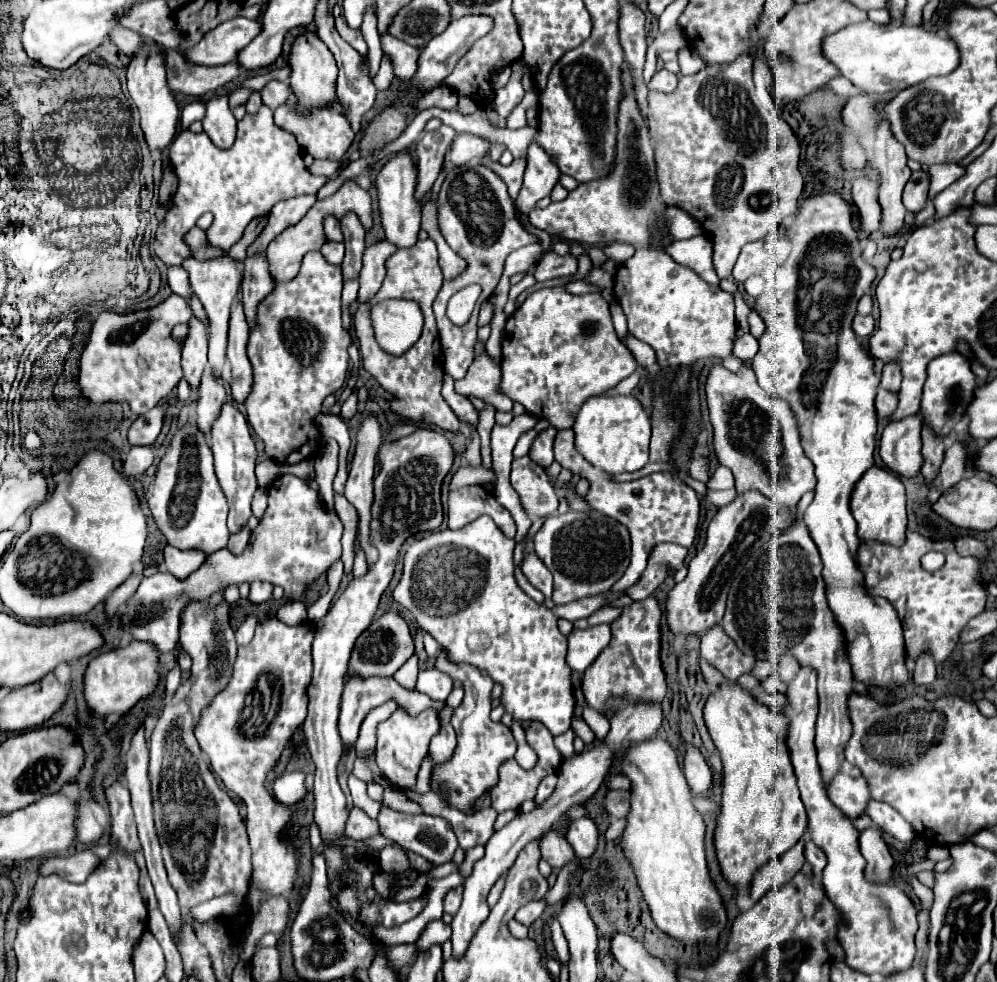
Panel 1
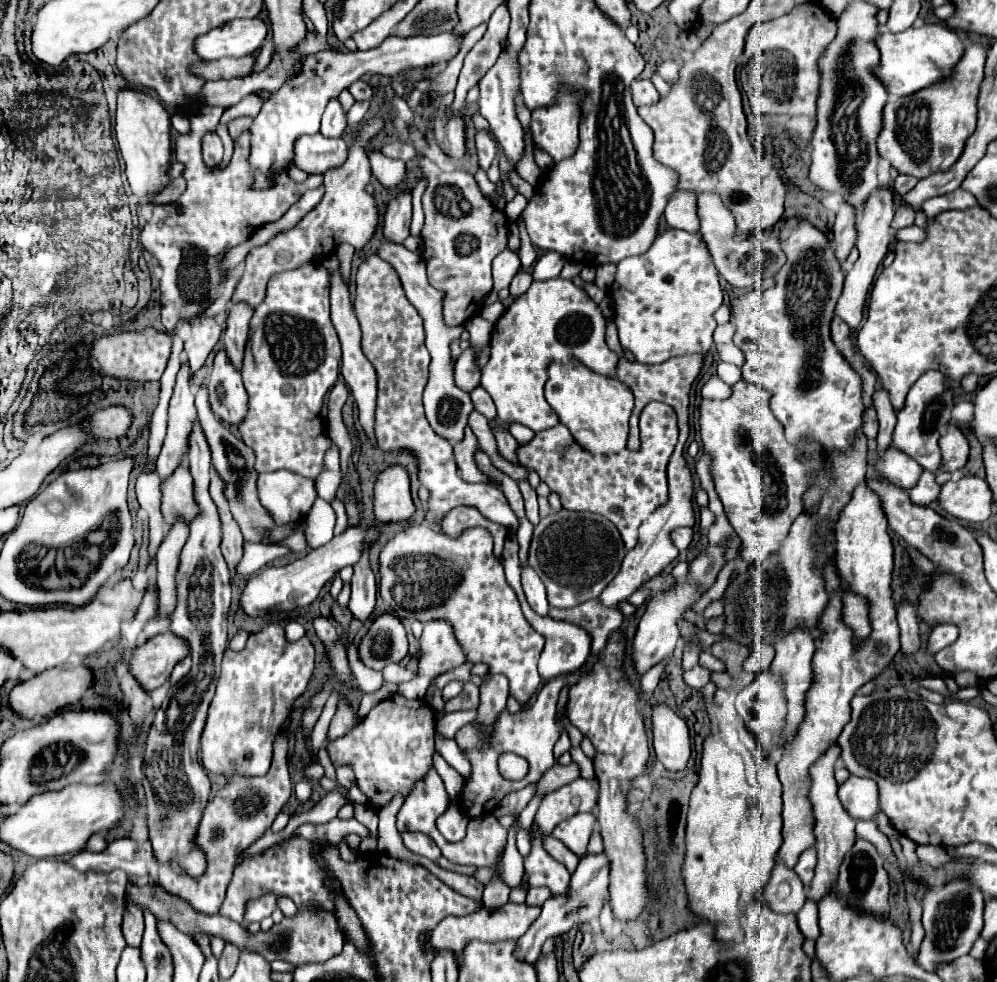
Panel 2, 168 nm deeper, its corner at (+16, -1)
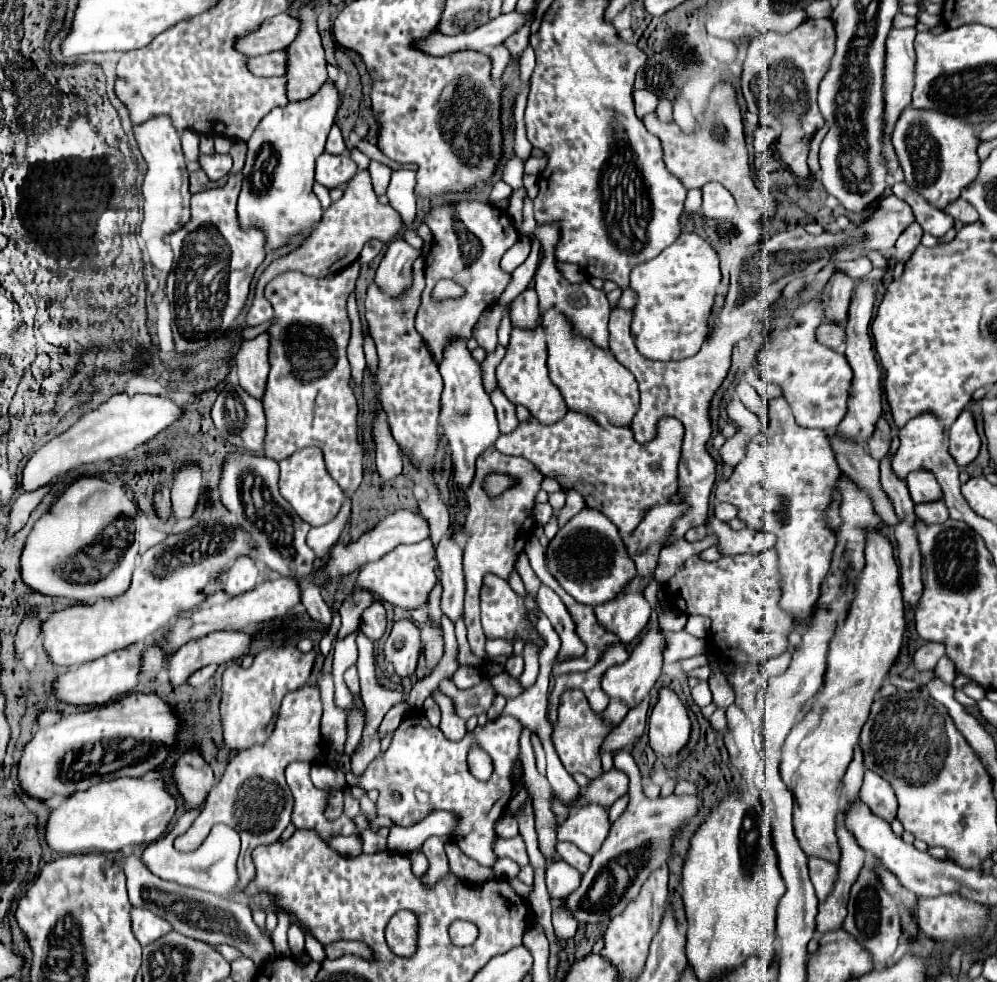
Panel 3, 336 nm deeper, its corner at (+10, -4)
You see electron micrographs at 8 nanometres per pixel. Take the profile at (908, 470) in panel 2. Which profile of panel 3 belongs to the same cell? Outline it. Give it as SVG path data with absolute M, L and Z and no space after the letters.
M910 472L910 476L906 476L906 484L908 484L910 496L916 504L942 498L940 484L936 482L932 472Z

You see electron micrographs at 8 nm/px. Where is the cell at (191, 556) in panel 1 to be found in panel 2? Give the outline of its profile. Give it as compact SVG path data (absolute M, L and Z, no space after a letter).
M194 427L190 435L188 451L190 473L194 479L194 501L198 515L190 521L190 537L180 555L180 567L176 575L178 583L178 605L172 613L170 631L184 637L192 645L192 669L188 677L172 685L164 703L156 709L154 725L148 735L144 755L144 777L146 777L146 799L148 799L148 831L158 861L178 859L188 875L198 877L206 869L204 853L192 845L200 813L210 799L210 779L200 761L200 735L206 725L208 705L216 691L220 677L220 661L228 643L228 609L230 609L230 571L220 553L222 523L216 503L210 497L210 449L204 441L200 427Z

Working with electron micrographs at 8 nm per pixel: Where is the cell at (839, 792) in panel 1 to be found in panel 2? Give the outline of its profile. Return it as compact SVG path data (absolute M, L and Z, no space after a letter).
M852 775L844 785L840 785L838 797L854 819L874 819L880 813L878 785L872 779Z

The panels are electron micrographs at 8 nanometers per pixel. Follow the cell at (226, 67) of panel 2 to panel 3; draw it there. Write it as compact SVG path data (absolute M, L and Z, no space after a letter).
M270 52L248 60L248 70L254 76L284 76L286 72L286 52Z

